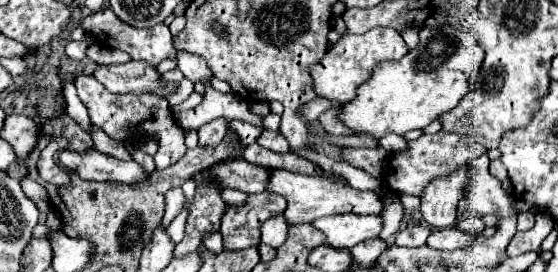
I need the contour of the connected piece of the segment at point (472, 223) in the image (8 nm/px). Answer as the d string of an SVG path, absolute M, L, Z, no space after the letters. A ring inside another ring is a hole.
M475 216L475 218L465 218L465 220L459 220L459 222L457 222L457 228L467 230L467 232L473 232L475 236L479 236L479 234L483 232L485 224L483 224L483 220L481 220L479 216Z

